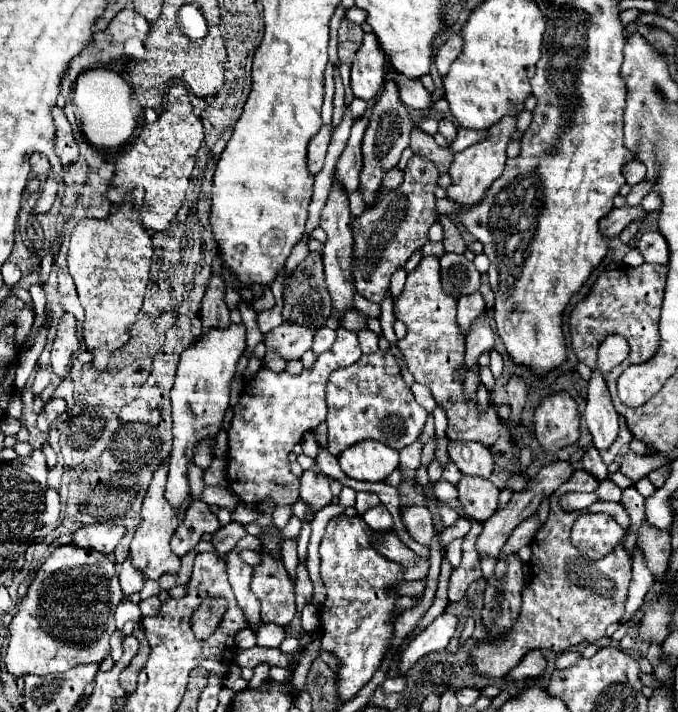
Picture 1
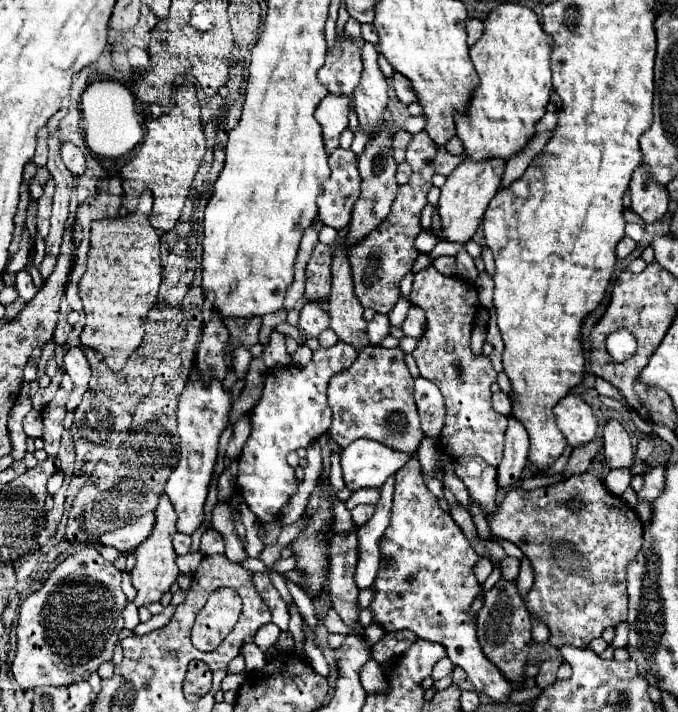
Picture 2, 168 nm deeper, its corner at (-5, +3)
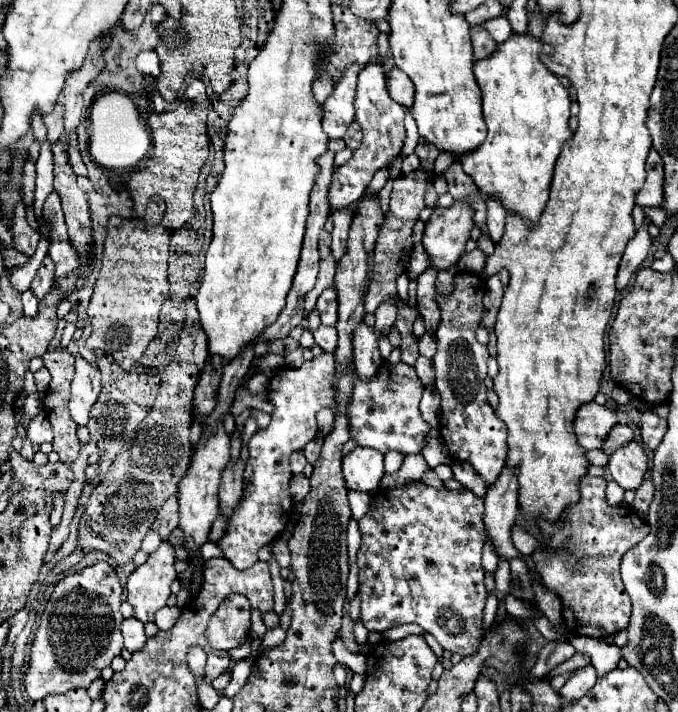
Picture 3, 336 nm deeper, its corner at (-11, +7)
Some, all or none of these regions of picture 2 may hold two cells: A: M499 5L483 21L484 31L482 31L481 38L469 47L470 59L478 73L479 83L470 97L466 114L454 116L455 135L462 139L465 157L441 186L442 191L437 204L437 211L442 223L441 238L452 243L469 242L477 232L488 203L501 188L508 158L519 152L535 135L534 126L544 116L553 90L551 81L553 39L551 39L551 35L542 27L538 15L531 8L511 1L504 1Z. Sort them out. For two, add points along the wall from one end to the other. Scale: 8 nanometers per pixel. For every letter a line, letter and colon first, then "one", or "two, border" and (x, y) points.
A: two, border (465, 155), (467, 154), (471, 158), (476, 159), (497, 156), (506, 161)

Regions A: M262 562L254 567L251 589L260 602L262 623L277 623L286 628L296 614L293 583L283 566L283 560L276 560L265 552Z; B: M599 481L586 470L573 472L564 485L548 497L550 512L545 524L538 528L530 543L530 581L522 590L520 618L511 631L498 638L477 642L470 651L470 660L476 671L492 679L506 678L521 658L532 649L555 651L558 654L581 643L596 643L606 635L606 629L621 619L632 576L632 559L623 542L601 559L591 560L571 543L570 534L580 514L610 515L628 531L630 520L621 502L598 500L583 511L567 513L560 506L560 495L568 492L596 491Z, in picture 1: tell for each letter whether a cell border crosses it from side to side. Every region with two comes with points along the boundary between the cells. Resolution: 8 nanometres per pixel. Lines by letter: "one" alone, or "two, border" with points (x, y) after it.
A: one
B: one

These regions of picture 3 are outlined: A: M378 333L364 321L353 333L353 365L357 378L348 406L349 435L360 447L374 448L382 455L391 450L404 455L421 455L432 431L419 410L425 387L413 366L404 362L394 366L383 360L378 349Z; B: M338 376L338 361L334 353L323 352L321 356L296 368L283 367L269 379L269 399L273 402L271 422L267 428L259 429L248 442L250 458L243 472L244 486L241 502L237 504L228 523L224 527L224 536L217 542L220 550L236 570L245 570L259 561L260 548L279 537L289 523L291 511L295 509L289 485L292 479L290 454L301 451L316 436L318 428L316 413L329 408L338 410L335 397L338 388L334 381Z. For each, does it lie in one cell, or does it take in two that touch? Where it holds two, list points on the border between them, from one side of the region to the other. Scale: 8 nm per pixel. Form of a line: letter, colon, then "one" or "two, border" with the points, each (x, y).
A: two, border (385, 361), (368, 380), (362, 380), (357, 377)
B: one

